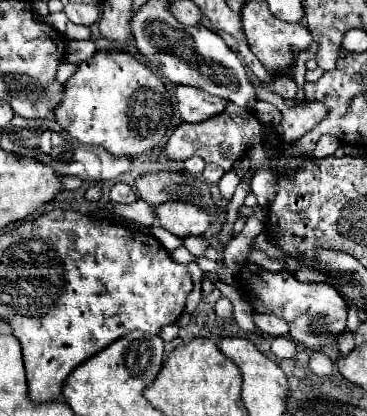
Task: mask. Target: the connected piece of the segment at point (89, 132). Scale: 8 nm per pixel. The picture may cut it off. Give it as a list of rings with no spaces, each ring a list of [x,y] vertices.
[[[101,48],[93,58],[79,64],[77,72],[63,84],[63,100],[55,108],[55,122],[73,134],[77,142],[103,146],[121,158],[139,158],[155,148],[171,122],[171,94],[161,78],[121,50]]]

